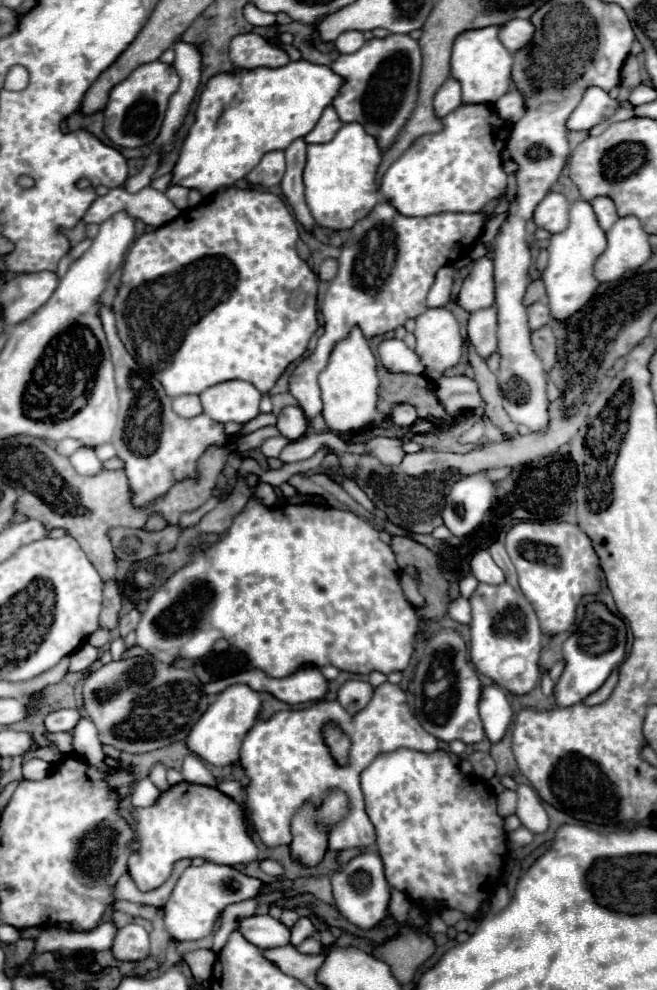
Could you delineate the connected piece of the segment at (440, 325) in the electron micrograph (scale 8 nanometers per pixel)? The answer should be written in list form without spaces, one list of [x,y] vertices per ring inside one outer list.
[[[428,307],[416,317],[416,353],[426,365],[426,377],[438,379],[462,355],[462,335],[456,317],[444,307]]]

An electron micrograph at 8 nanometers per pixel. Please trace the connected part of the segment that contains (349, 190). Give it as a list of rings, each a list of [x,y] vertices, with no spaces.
[[[344,123],[332,141],[308,145],[308,161],[304,169],[306,205],[318,225],[330,229],[350,229],[358,219],[370,213],[370,209],[378,203],[374,177],[380,157],[382,149],[376,139],[360,127],[360,123]]]

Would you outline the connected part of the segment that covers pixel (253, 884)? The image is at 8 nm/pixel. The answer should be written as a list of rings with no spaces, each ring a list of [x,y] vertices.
[[[208,861],[198,867],[190,865],[180,875],[168,903],[164,905],[164,923],[166,923],[168,933],[176,941],[202,939],[212,933],[214,923],[218,921],[218,917],[226,905],[246,901],[246,899],[266,895],[266,893],[280,893],[288,887],[292,887],[292,881],[288,881],[288,879],[280,879],[276,883],[264,883],[260,879],[254,879],[254,877],[248,877],[246,873],[236,871],[234,867],[228,867],[228,865],[218,865],[218,863],[208,863]]]

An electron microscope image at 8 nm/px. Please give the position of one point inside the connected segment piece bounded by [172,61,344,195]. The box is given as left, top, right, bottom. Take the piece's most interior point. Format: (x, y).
(242, 115)

